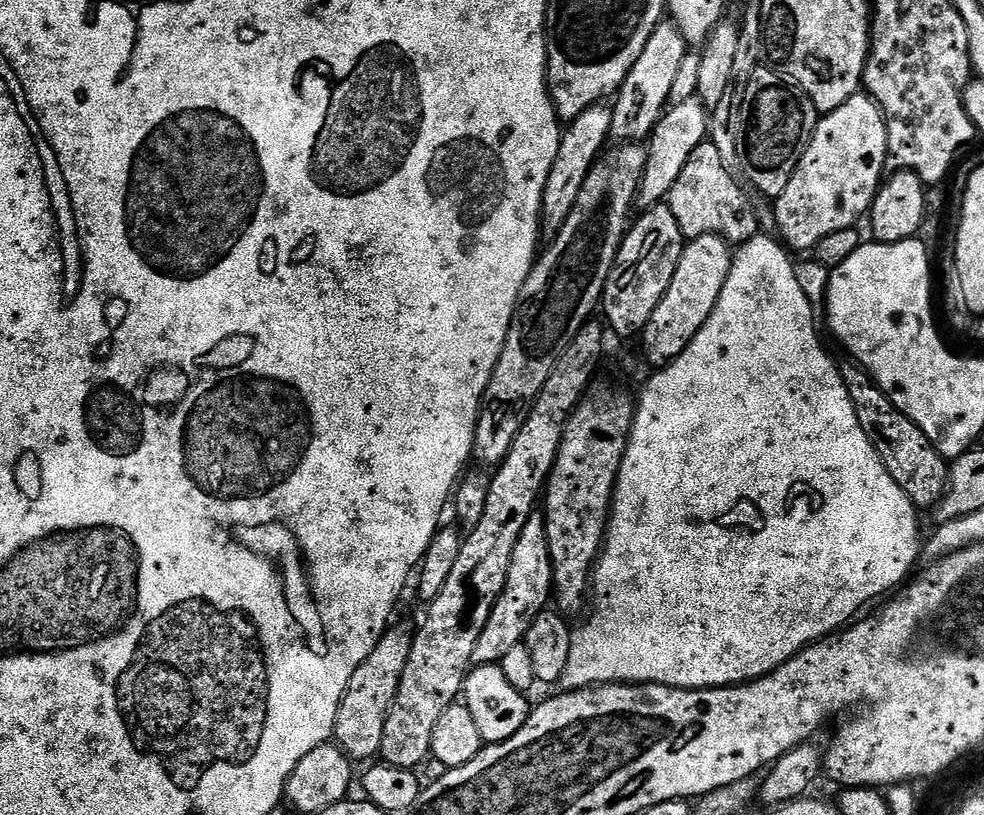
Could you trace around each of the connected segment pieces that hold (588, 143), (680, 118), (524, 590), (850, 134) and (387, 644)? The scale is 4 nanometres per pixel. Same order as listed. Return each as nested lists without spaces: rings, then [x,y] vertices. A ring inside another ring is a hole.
[[[604,102],[582,110],[582,114],[563,129],[558,158],[554,158],[554,166],[550,166],[550,178],[546,178],[546,190],[542,194],[540,230],[545,237],[551,238],[560,233],[566,218],[570,218],[570,210],[574,210],[574,202],[578,202],[578,194],[582,194],[582,182],[586,182],[590,170],[601,159],[606,148],[604,143],[609,143],[611,132],[612,110]]]
[[[693,98],[681,104],[671,105],[665,111],[646,144],[648,161],[646,170],[642,174],[640,190],[636,193],[635,207],[637,209],[653,208],[655,204],[661,203],[667,197],[674,182],[678,182],[678,174],[682,174],[682,166],[686,166],[690,154],[694,154],[697,146],[705,143],[709,132],[710,112],[699,99]]]
[[[534,514],[526,522],[526,526],[522,526],[522,534],[518,534],[514,558],[510,558],[510,570],[506,574],[506,586],[486,622],[486,630],[482,630],[482,638],[478,638],[474,646],[473,665],[499,664],[506,650],[514,650],[514,646],[523,644],[524,636],[530,630],[534,618],[549,607],[553,596],[552,559],[544,517]]]
[[[851,96],[838,110],[821,115],[812,140],[790,178],[790,186],[775,197],[779,239],[793,253],[807,248],[809,251],[815,249],[826,234],[851,228],[859,216],[867,217],[886,172],[887,157],[884,114],[871,96]]]
[[[393,623],[384,632],[384,637],[370,650],[370,658],[354,670],[354,678],[346,686],[346,694],[338,706],[338,718],[334,740],[353,761],[371,761],[379,757],[382,734],[386,730],[386,718],[390,706],[398,694],[398,682],[402,682],[402,670],[406,670],[406,658],[410,658],[413,629],[404,624]]]

